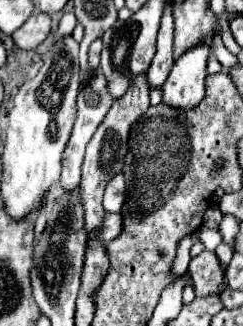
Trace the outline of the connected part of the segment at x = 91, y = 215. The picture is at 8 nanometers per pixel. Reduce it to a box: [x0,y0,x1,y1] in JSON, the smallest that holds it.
[81,73,149,235]

